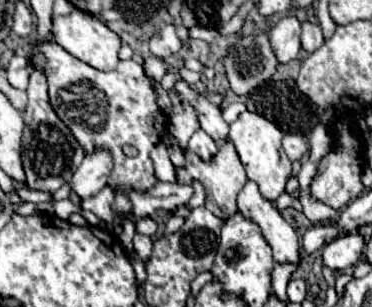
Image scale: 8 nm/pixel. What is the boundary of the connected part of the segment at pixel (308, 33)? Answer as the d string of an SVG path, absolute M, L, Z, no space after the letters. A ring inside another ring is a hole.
M306 20L302 22L302 48L306 52L314 52L318 50L320 46L324 44L324 38L322 38L322 30L318 24Z

